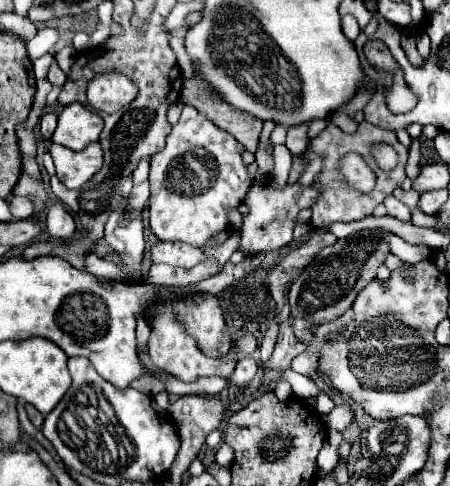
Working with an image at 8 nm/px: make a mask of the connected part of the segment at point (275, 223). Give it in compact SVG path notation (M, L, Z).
M259 145L257 153L255 153L259 173L265 175L267 181L253 181L249 195L245 199L245 205L249 211L243 215L243 223L239 229L239 251L245 255L255 255L261 251L271 251L271 249L289 245L293 241L293 227L295 227L295 217L297 217L299 209L311 207L311 203L315 201L315 191L311 191L311 187L303 189L303 187L299 187L299 183L285 185L283 191L275 191L273 181L271 181L271 167L273 167L271 149L273 147Z

